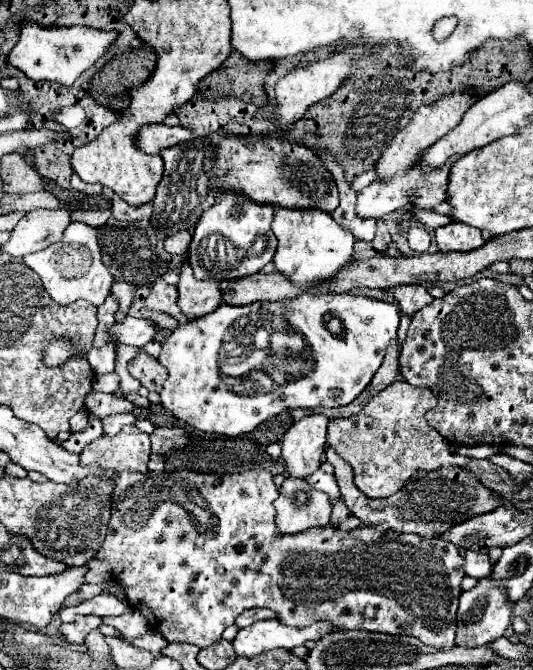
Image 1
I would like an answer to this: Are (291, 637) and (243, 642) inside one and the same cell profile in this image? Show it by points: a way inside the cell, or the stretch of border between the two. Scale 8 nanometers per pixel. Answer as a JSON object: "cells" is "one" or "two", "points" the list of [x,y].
{"cells":"one","points":[[267,641]]}

